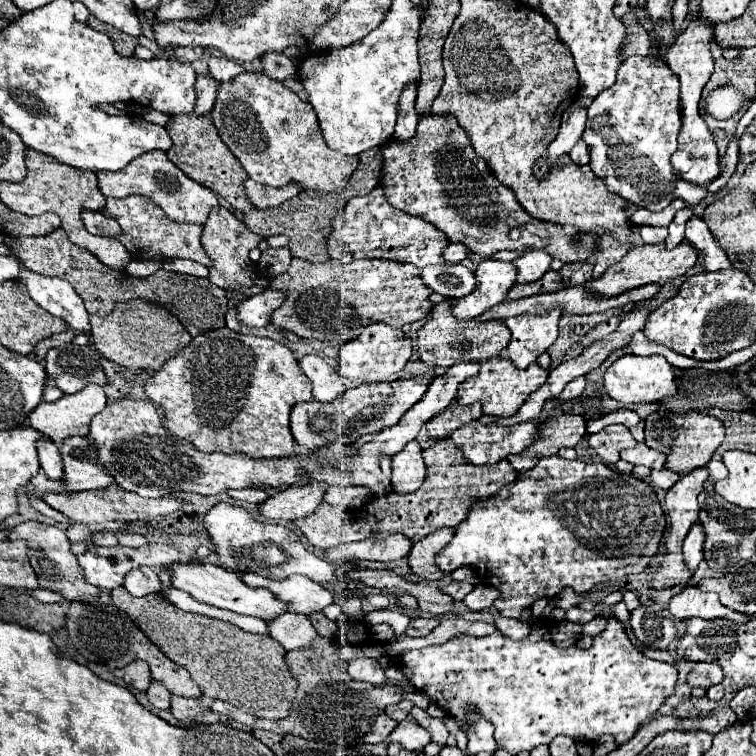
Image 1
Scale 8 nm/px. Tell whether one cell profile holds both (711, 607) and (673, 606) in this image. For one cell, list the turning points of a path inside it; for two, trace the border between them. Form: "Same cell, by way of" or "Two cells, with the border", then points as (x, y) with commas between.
Same cell, by way of (692, 604)

